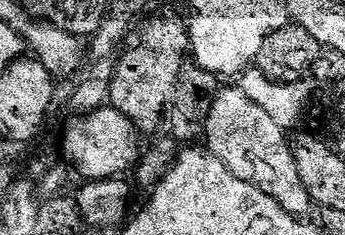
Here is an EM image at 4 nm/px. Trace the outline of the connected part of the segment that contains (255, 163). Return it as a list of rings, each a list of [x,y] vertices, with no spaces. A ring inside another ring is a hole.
[[[237,85],[219,89],[216,104],[212,104],[212,112],[208,112],[204,123],[206,129],[205,149],[222,161],[240,180],[260,188],[272,200],[284,208],[284,212],[295,216],[306,216],[312,210],[308,192],[304,192],[304,184],[300,184],[300,172],[296,172],[294,148],[287,131],[275,124],[272,116],[258,107],[254,101],[248,100]]]

